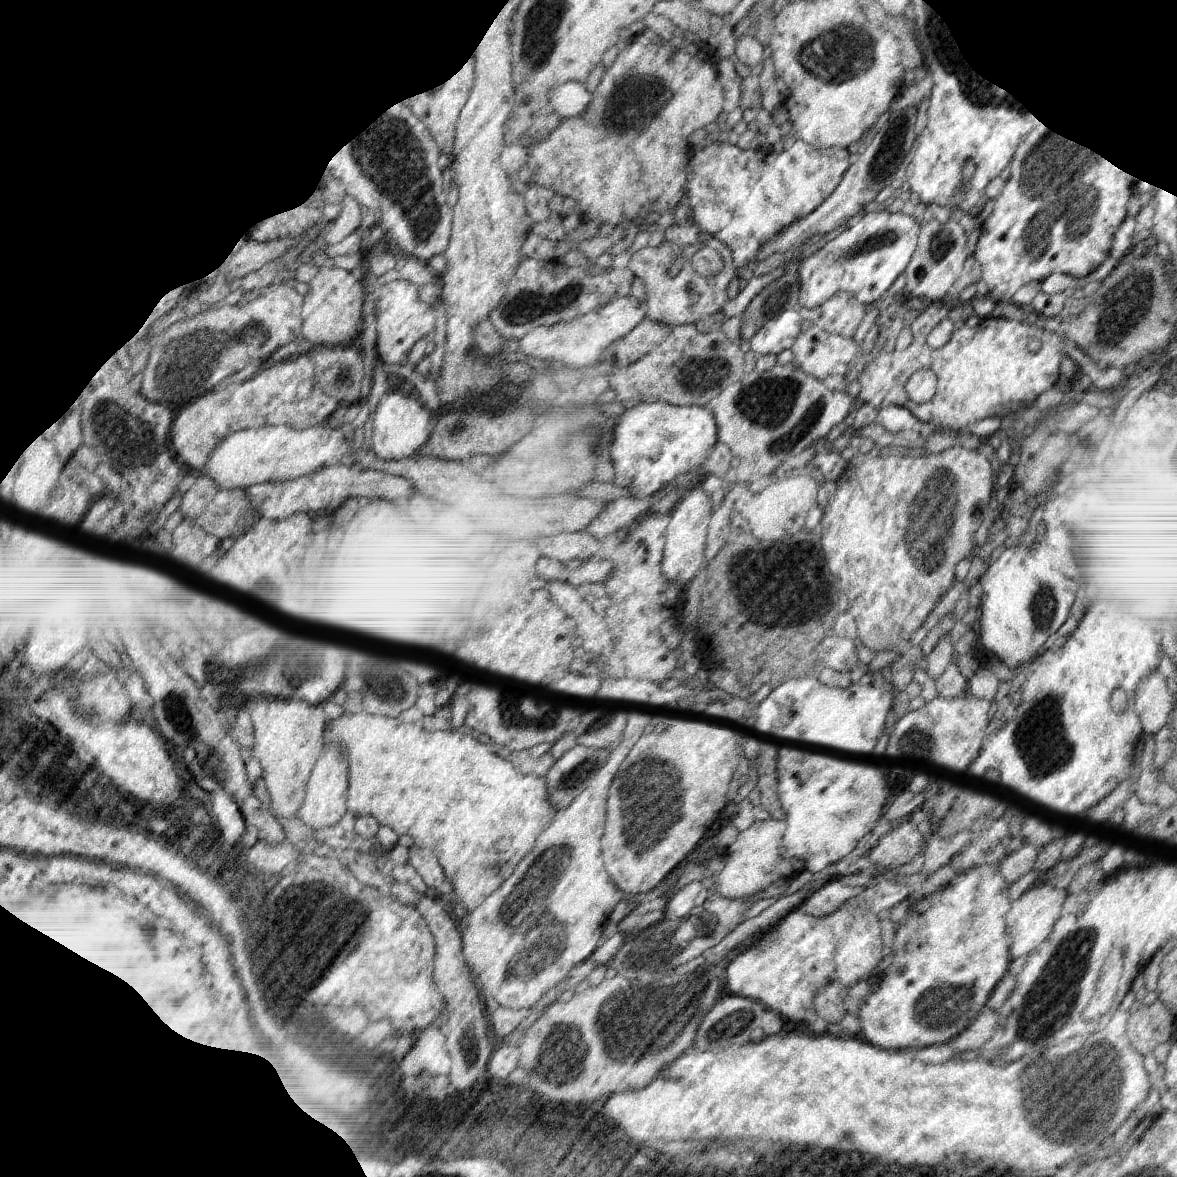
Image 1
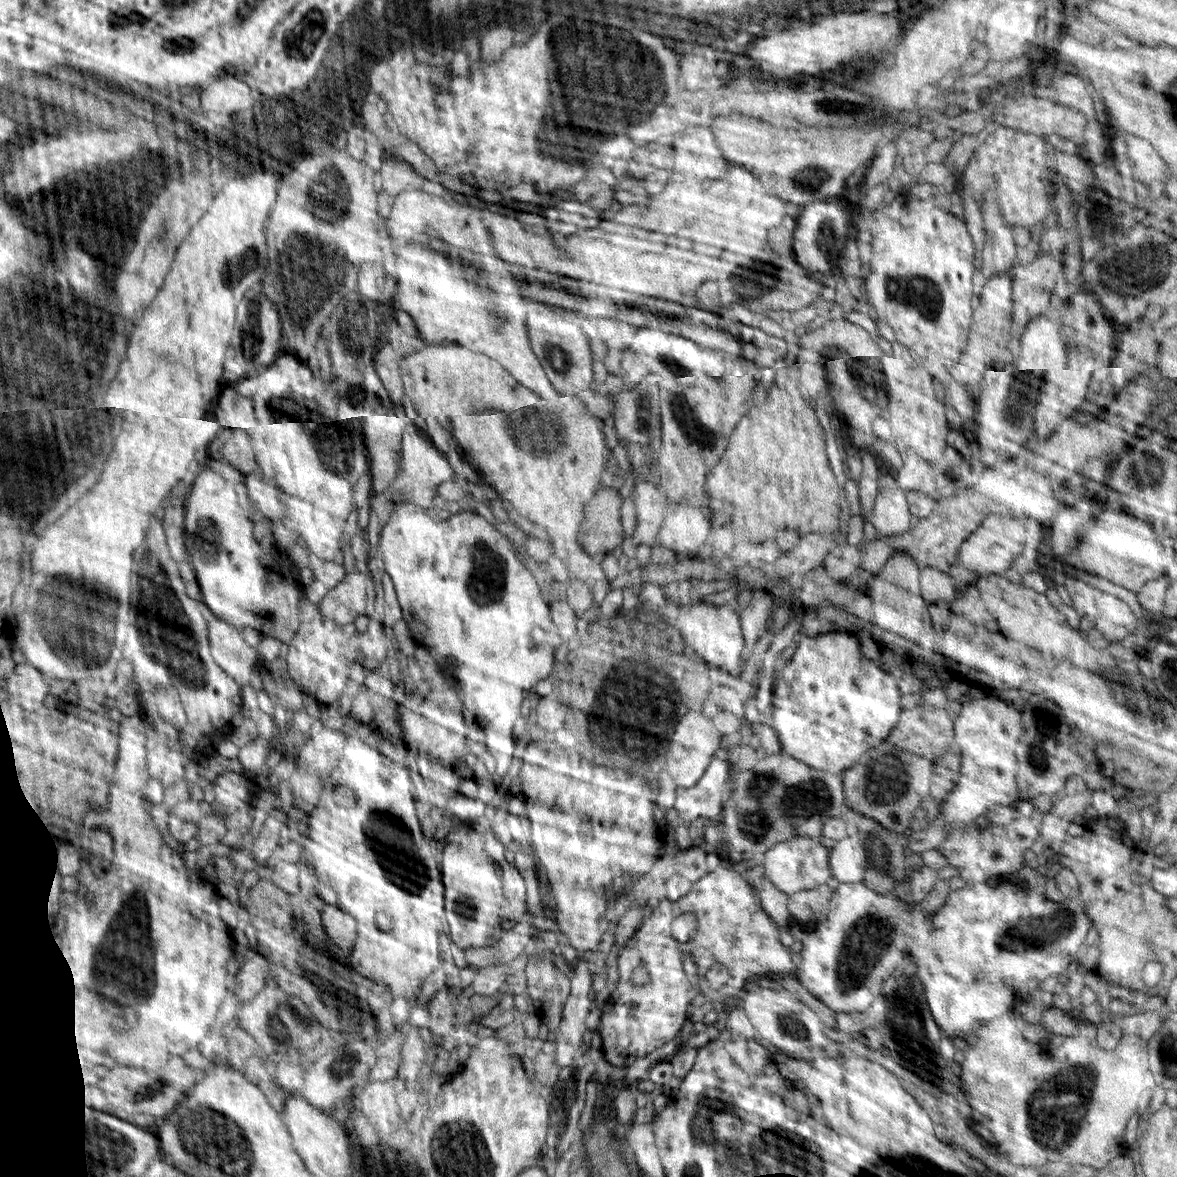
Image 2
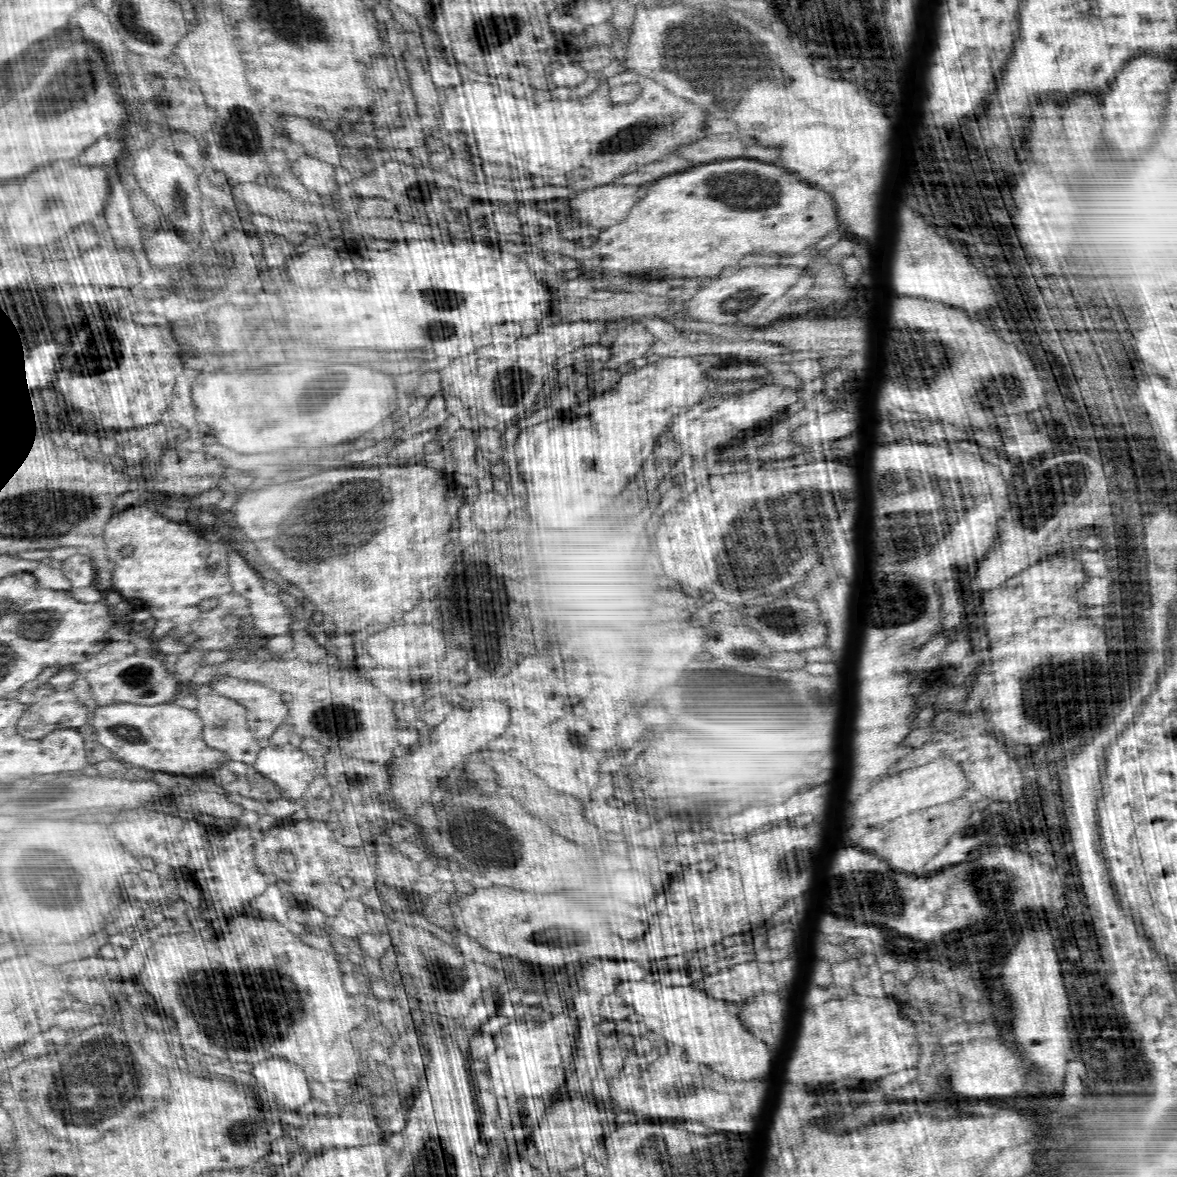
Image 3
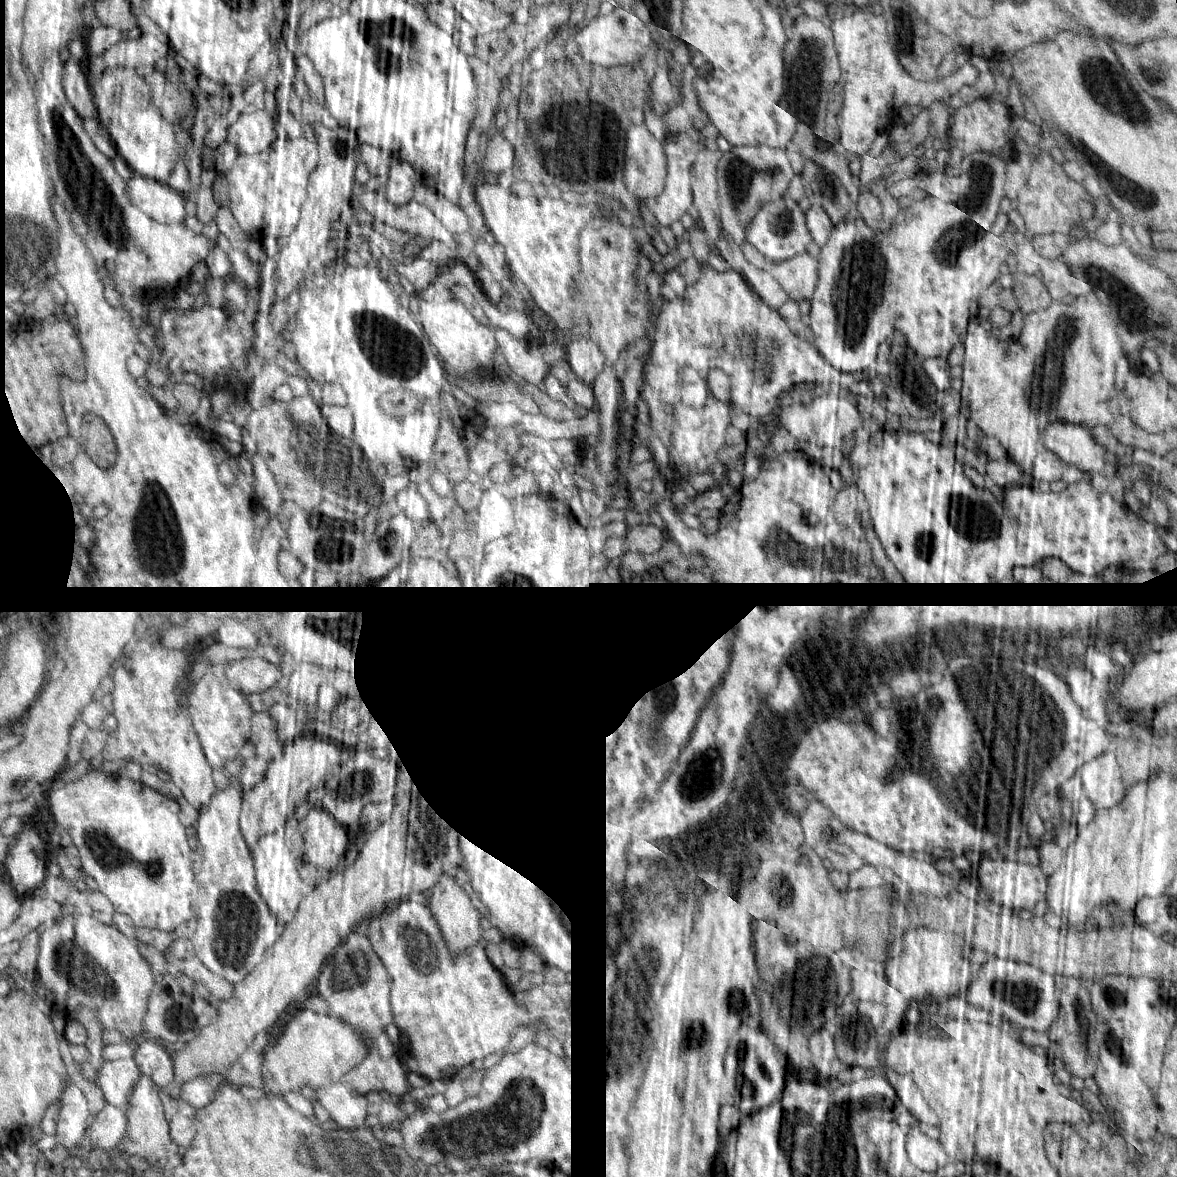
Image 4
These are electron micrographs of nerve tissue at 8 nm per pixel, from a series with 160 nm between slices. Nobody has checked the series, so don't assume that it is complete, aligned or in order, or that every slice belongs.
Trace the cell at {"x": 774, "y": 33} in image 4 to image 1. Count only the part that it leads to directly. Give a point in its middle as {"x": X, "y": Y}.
{"x": 660, "y": 447}

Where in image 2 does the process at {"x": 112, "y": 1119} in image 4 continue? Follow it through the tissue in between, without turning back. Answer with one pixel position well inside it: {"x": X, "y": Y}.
{"x": 842, "y": 560}

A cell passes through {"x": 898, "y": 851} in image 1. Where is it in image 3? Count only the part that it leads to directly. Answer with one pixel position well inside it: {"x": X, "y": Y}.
{"x": 632, "y": 343}

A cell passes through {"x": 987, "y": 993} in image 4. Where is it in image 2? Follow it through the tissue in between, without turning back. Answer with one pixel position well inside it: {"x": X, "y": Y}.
{"x": 561, "y": 347}

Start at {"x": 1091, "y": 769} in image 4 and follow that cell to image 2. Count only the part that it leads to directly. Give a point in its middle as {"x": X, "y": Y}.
{"x": 697, "y": 155}

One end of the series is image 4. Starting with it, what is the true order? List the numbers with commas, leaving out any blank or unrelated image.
4, 2, 1, 3

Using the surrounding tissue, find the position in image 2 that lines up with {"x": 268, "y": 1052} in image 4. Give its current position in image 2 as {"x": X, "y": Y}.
{"x": 1039, "y": 539}

